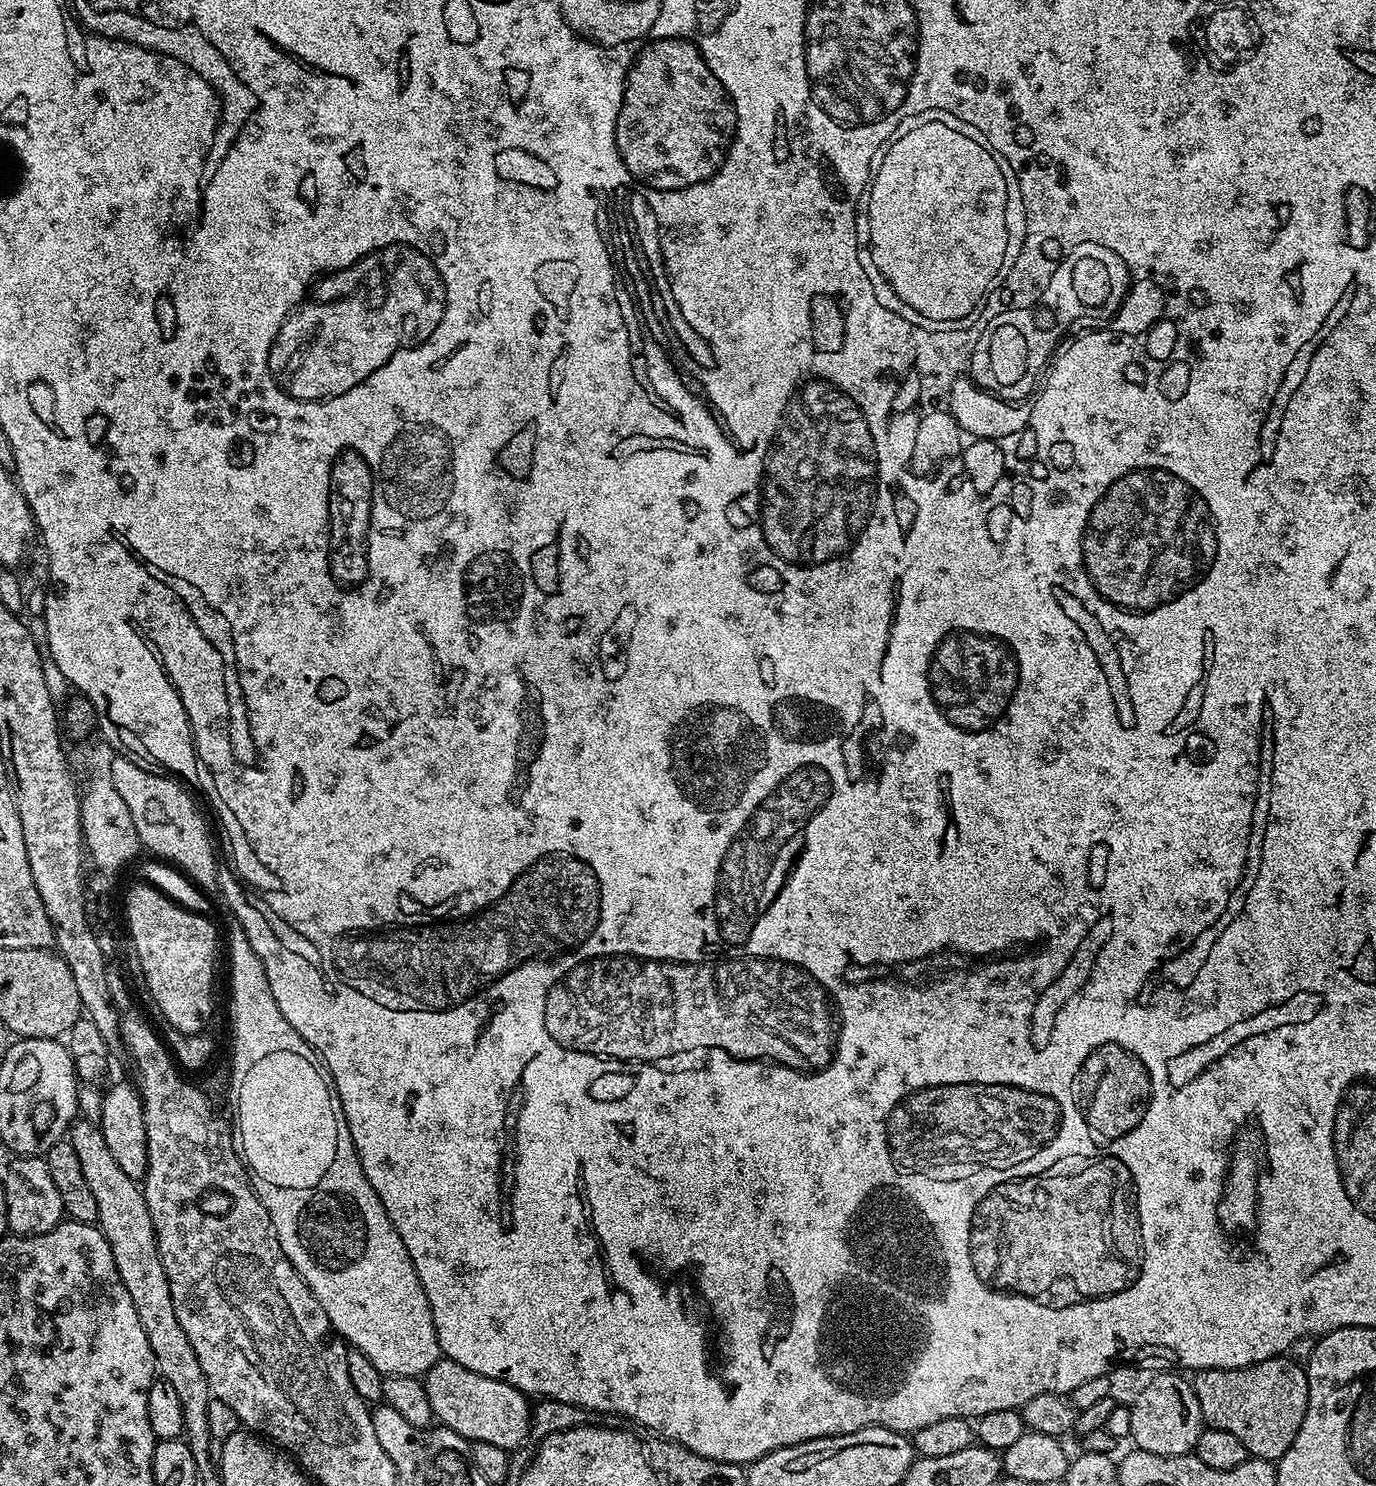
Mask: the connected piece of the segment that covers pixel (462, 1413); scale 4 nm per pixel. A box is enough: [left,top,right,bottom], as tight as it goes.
[422,1358,534,1450]

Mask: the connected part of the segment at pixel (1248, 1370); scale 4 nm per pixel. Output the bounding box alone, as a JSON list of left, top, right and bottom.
[1195,1355,1308,1462]

